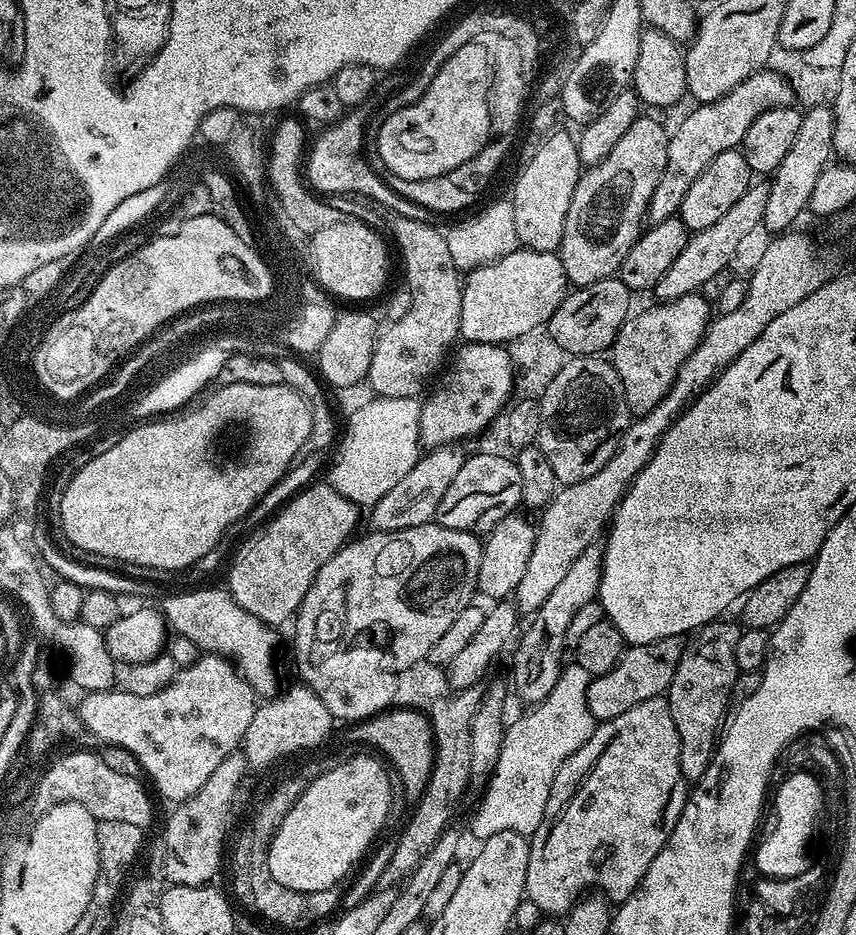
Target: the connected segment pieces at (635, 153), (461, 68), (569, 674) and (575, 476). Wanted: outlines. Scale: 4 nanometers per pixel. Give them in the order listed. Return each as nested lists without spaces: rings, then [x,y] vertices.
[[[641,114],[636,117],[634,126],[630,126],[630,130],[626,130],[626,134],[618,138],[614,150],[610,150],[610,154],[606,154],[602,162],[581,171],[580,185],[574,190],[574,198],[570,198],[570,210],[566,210],[566,226],[562,230],[562,242],[558,249],[562,270],[566,270],[569,285],[581,288],[590,282],[605,280],[606,277],[619,273],[622,258],[630,254],[630,246],[634,246],[640,236],[654,186],[658,186],[662,170],[666,170],[669,135],[669,129],[664,129],[654,117]]]
[[[468,44],[468,48],[460,45],[433,74],[432,81],[421,91],[417,100],[405,103],[397,112],[384,116],[378,138],[374,141],[382,162],[386,162],[398,178],[411,180],[447,176],[462,166],[462,162],[470,162],[470,158],[482,150],[484,132],[488,132],[488,116],[484,116],[484,88],[488,88],[488,72],[492,72],[492,56],[488,56],[488,48],[484,48],[484,44]]]
[[[575,662],[561,667],[554,690],[546,694],[541,704],[531,709],[529,716],[520,716],[504,730],[504,741],[496,759],[492,775],[487,777],[488,789],[472,816],[472,836],[483,842],[502,830],[514,830],[514,834],[531,837],[538,830],[546,814],[546,802],[550,802],[550,786],[562,762],[570,758],[594,734],[598,721],[590,714],[586,694],[593,676]]]
[[[603,355],[574,356],[568,358],[554,380],[546,386],[538,400],[540,406],[540,429],[538,446],[550,461],[557,481],[561,485],[582,482],[590,474],[598,474],[606,462],[620,449],[620,440],[630,423],[630,413],[622,382],[615,368]]]

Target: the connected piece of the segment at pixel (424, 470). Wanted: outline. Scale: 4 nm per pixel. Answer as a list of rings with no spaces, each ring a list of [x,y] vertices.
[[[447,444],[425,451],[414,470],[410,470],[410,474],[406,474],[406,478],[401,478],[395,486],[390,486],[377,504],[371,505],[371,527],[378,532],[393,532],[429,523],[436,515],[438,502],[442,502],[442,494],[446,494],[458,470],[462,470],[466,459],[466,452],[462,449],[455,444]]]

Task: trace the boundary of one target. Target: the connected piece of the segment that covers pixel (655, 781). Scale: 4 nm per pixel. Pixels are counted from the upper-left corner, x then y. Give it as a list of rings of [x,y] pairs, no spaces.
[[[664,696],[646,698],[646,702],[630,706],[624,718],[628,726],[622,726],[612,734],[594,764],[582,774],[572,796],[552,818],[542,852],[540,846],[534,846],[536,854],[526,866],[524,894],[527,903],[541,908],[545,917],[563,917],[589,890],[599,890],[612,902],[630,898],[646,870],[650,870],[650,862],[658,858],[658,850],[666,846],[674,826],[680,821],[684,803],[688,801],[690,788],[678,762],[678,726],[674,726],[667,699]]]

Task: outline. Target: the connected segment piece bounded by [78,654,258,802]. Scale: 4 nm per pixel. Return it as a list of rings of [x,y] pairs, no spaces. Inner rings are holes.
[[[204,654],[188,669],[179,671],[176,680],[160,690],[158,694],[150,694],[146,698],[138,698],[138,694],[130,694],[126,690],[109,690],[106,692],[90,692],[78,704],[79,723],[85,728],[96,724],[96,736],[113,744],[116,748],[125,748],[138,763],[144,767],[146,775],[152,779],[151,787],[161,792],[171,802],[188,800],[198,790],[202,790],[206,778],[218,770],[222,758],[237,751],[243,745],[246,729],[258,707],[258,697],[253,688],[244,681],[240,671],[231,660],[223,656]]]

